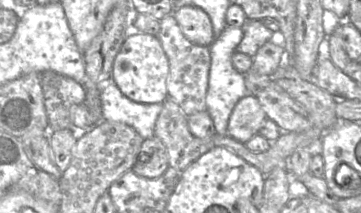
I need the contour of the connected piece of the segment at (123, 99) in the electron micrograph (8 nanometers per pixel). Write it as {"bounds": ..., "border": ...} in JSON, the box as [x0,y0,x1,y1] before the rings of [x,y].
{"bounds":[100,81,163,140],"border":[[[113,81],[107,82],[102,87],[100,98],[103,120],[129,125],[144,140],[155,135],[155,125],[163,103],[132,101],[120,91]]]}

